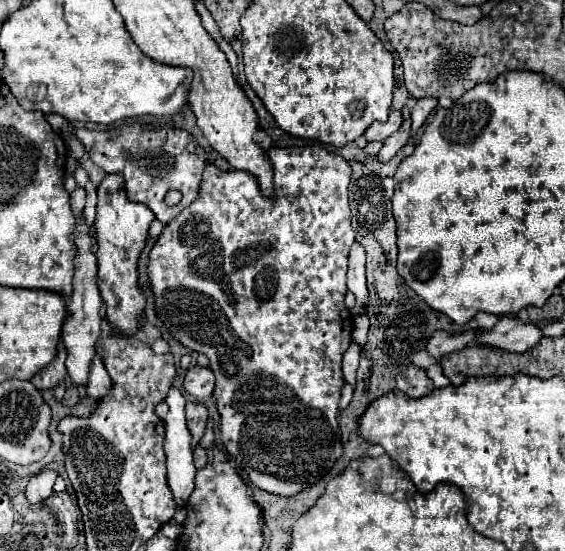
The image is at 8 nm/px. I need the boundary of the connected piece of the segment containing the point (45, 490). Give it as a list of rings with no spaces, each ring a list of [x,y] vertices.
[[[50,469],[34,475],[28,481],[28,487],[26,487],[28,503],[42,503],[42,501],[46,501],[52,495],[54,481],[56,481],[56,471],[50,471]]]

